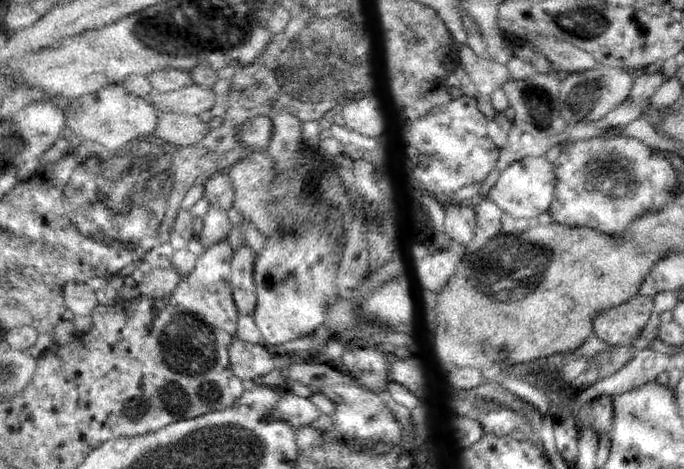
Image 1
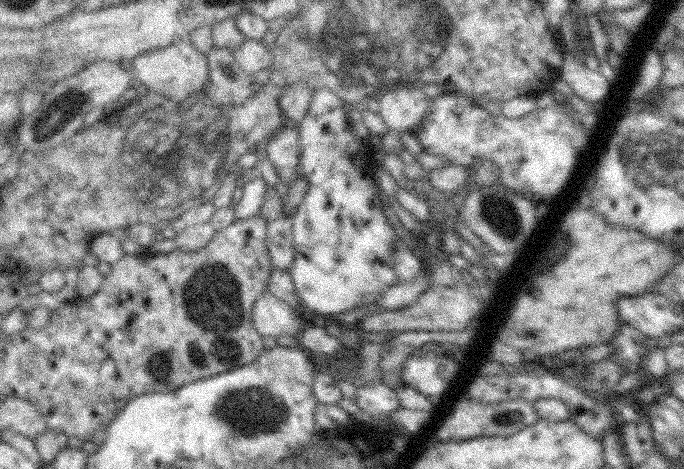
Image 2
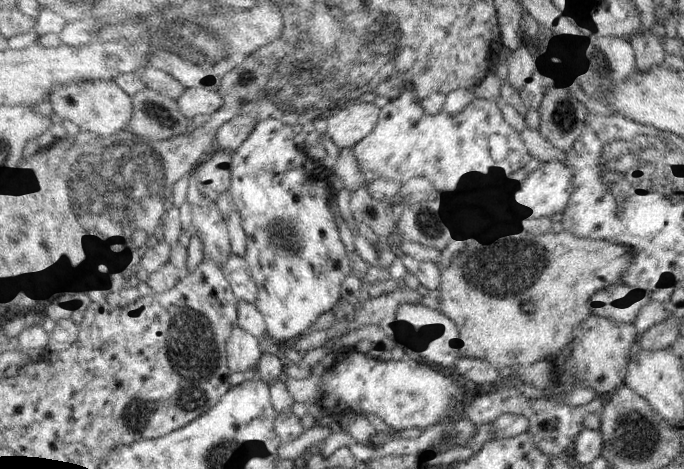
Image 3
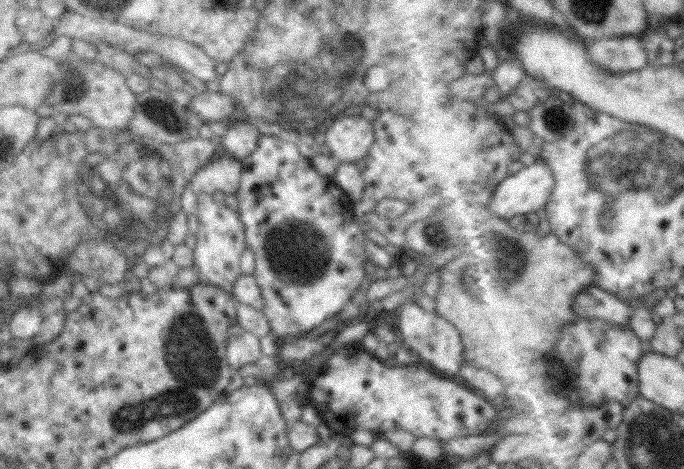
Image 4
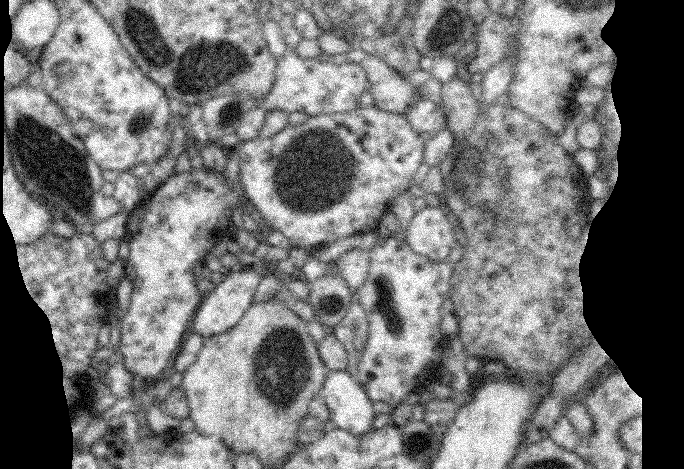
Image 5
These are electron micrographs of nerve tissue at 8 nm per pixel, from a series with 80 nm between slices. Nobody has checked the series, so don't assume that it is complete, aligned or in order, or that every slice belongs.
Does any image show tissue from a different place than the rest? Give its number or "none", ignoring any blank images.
none

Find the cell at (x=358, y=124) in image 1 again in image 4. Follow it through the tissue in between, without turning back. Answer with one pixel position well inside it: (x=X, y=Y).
(x=349, y=140)

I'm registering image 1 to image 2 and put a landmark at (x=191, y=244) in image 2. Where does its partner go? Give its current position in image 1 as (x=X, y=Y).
(x=162, y=290)

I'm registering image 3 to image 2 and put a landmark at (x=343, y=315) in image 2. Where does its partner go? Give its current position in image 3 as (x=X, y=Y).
(x=294, y=338)

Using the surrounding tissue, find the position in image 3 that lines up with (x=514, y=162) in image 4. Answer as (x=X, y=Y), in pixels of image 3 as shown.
(x=526, y=169)

